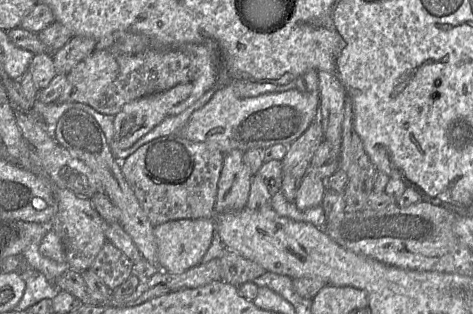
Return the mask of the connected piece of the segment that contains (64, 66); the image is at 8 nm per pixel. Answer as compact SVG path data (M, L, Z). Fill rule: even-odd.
M73 36L61 49L51 52L57 74L67 75L78 63L96 49L96 40L86 36Z

